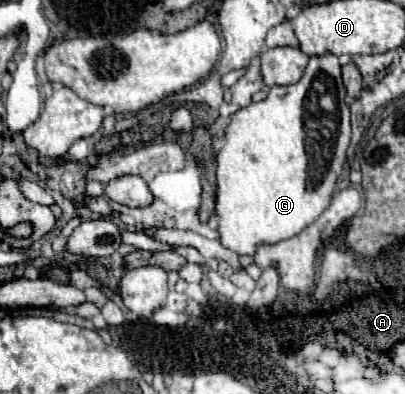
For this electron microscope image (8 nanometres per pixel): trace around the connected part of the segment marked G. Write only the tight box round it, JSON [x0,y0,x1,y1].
[216,52,350,254]

